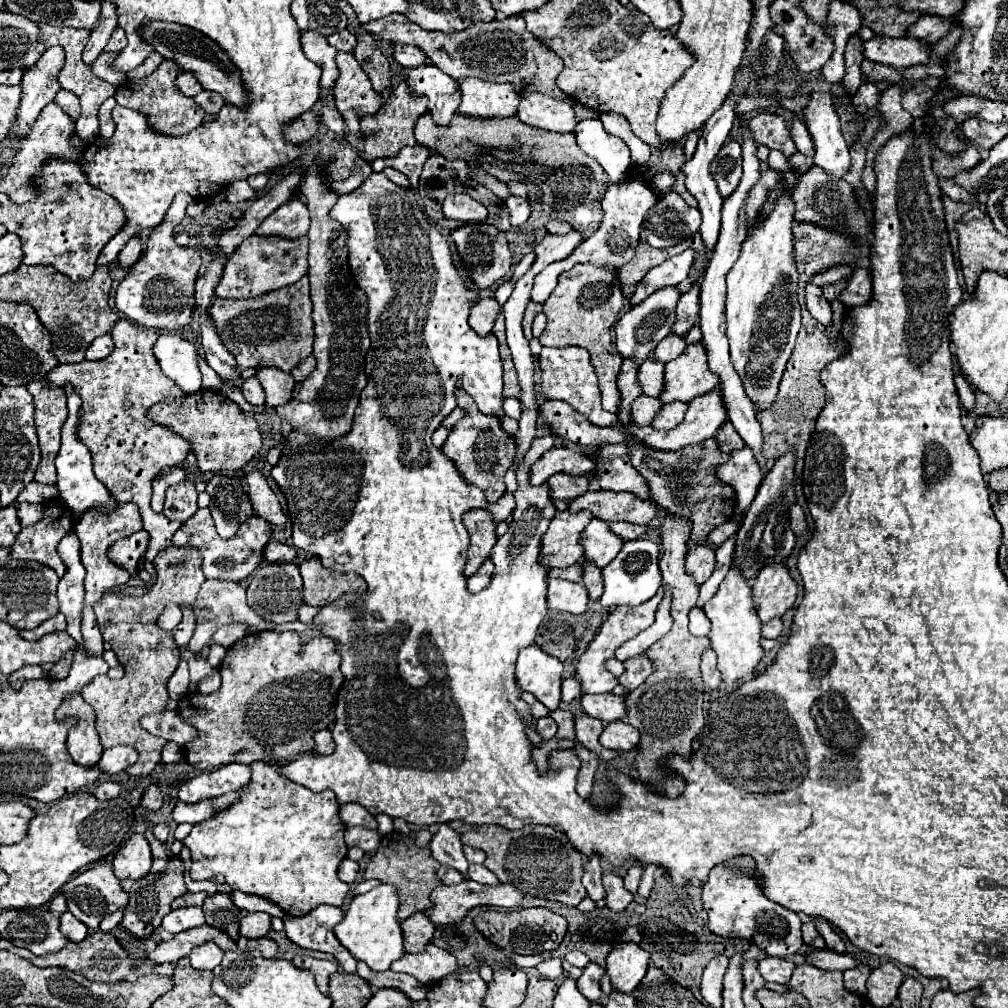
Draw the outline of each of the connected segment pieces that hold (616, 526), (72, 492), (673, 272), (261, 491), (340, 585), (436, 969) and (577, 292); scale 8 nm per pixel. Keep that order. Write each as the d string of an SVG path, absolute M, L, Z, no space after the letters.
M614 522L614 524L610 524L610 528L614 534L622 536L624 540L636 540L648 530L648 526L638 526L638 524L630 524L630 522Z
M70 384L64 388L66 396L68 396L68 420L62 426L62 448L56 456L56 470L58 470L58 492L60 498L66 502L68 508L84 512L88 508L98 508L98 510L110 510L114 508L118 502L112 498L112 494L108 492L108 488L94 476L92 472L92 456L90 450L78 442L78 432L76 432L76 424L78 424L78 412L82 406L80 396L74 392L74 388L70 388Z
M688 248L682 254L676 254L674 258L670 258L666 262L662 262L660 266L652 268L642 278L636 292L632 294L632 298L630 298L632 304L640 304L644 298L648 298L652 292L656 292L662 286L678 286L682 280L686 280L688 272L694 264L694 256L696 256L696 250Z
M252 472L248 476L248 496L254 506L256 516L268 520L270 524L284 524L286 522L286 514L280 506L280 500L270 490L270 486L266 484L266 480L260 472Z
M314 556L300 564L300 574L304 580L304 602L308 606L326 606L342 594L366 594L366 582L354 572L338 574L322 566Z
M428 944L418 954L404 954L400 960L396 960L390 970L394 972L406 972L414 978L418 978L422 984L434 984L454 972L458 968L458 962L450 950L438 948L434 944Z
M576 264L572 270L562 272L558 276L558 286L550 294L550 298L544 302L544 314L548 318L544 332L540 334L542 346L582 346L590 352L592 364L596 368L598 380L600 380L600 392L602 392L602 408L608 412L618 414L620 410L620 392L618 392L618 372L622 366L622 356L618 356L618 350L612 342L612 326L618 320L618 314L624 306L622 290L616 282L616 270L610 268L598 268L596 264Z

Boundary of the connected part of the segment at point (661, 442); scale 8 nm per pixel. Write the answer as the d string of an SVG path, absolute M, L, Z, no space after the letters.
M716 388L714 392L706 392L706 396L692 400L684 420L672 428L672 432L652 430L642 438L642 442L658 450L680 450L688 444L698 444L706 438L712 438L726 422L728 412L726 404L722 402L722 390Z

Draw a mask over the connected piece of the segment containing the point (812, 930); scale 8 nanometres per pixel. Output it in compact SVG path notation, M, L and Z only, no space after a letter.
M806 922L802 924L802 938L804 938L804 944L810 946L810 948L816 948L816 950L822 950L826 944L824 944L824 938L818 934L816 926L812 922Z

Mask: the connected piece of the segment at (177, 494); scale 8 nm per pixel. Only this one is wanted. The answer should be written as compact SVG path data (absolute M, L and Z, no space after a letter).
M186 480L184 484L172 486L170 492L166 492L166 502L164 502L164 516L176 522L186 522L194 512L198 510L196 504L196 488L192 480Z

